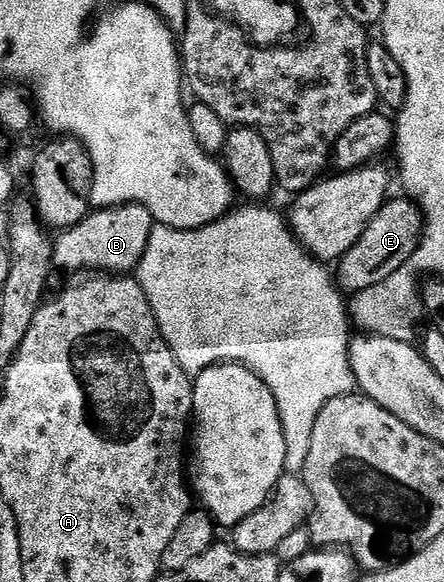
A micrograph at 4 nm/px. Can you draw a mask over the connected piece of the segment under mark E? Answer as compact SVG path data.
M405 195L400 196L386 200L383 208L369 221L359 243L355 243L351 251L344 253L341 260L336 262L335 280L346 294L367 291L367 287L383 283L387 275L395 275L395 271L399 271L399 267L403 267L403 263L415 255L425 235L425 214L416 201Z

